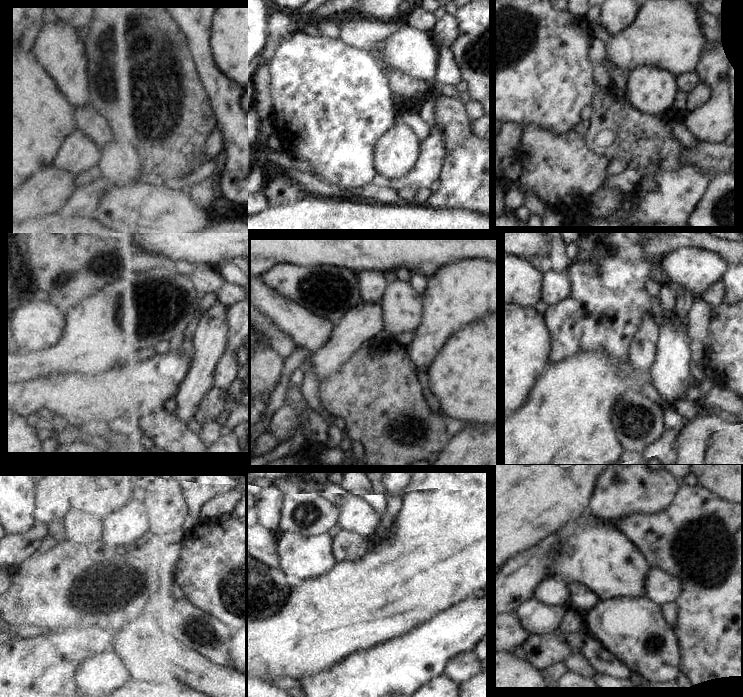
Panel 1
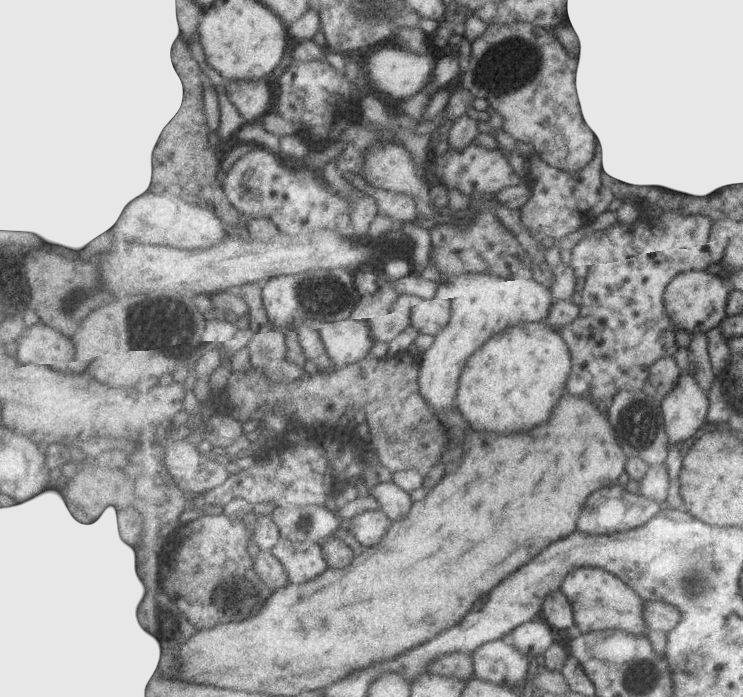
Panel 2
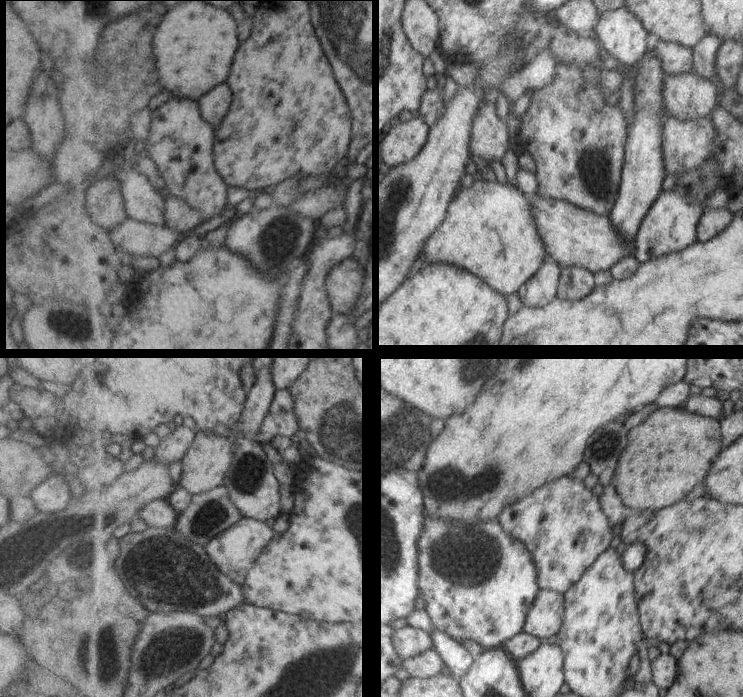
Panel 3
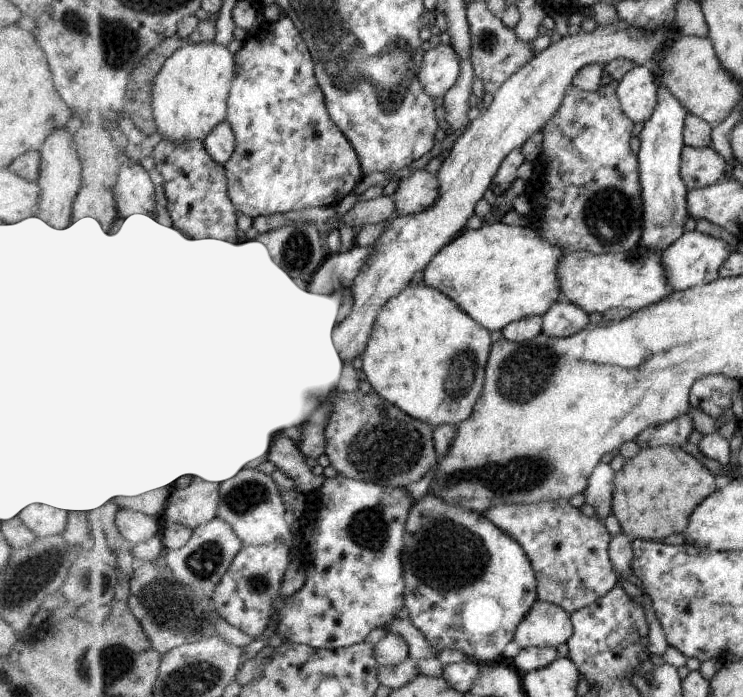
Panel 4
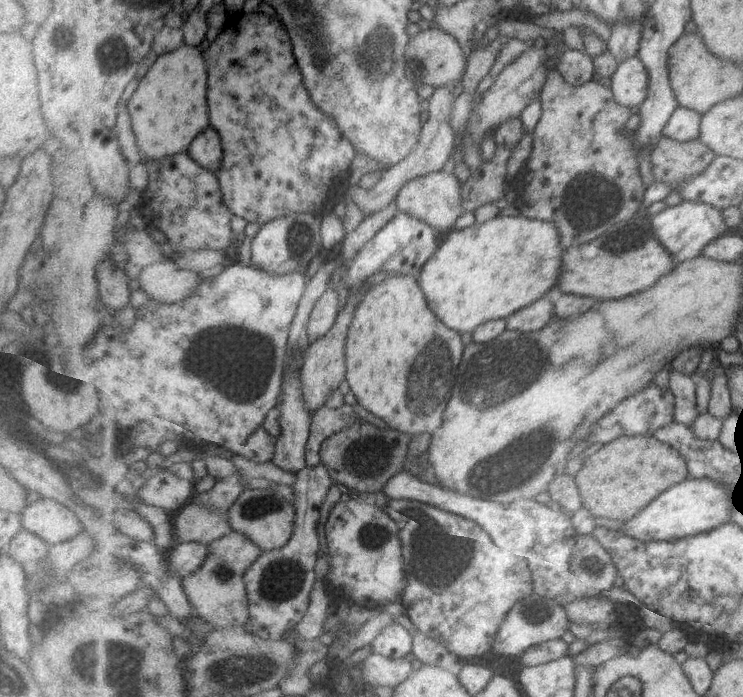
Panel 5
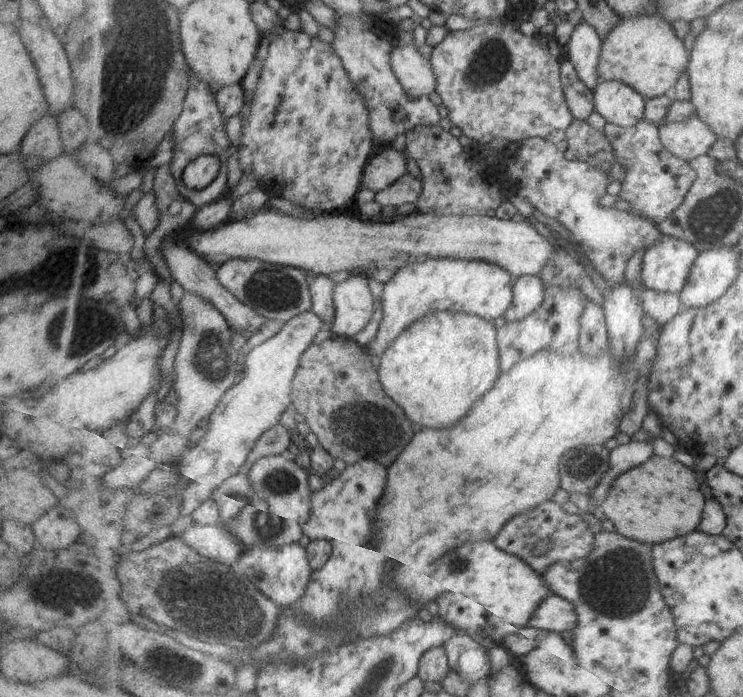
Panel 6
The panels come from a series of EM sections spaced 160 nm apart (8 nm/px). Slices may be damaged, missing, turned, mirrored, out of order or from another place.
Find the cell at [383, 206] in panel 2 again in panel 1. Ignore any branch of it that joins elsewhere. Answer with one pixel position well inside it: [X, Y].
[435, 148]

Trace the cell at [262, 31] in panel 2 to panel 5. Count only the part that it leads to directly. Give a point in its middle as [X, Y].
[170, 109]

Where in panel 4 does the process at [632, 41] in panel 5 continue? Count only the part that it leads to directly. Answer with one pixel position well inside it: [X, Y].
[658, 9]

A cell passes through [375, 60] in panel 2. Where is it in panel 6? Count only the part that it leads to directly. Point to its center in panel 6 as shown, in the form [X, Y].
[417, 75]

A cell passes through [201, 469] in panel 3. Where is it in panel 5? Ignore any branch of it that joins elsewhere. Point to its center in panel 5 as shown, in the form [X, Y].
[195, 525]

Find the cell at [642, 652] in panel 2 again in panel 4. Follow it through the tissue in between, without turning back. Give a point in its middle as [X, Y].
[554, 689]

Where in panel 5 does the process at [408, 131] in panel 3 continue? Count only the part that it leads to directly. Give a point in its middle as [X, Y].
[442, 200]

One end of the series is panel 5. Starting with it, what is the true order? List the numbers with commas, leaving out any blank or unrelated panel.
5, 4, 3, 6, 1, 2

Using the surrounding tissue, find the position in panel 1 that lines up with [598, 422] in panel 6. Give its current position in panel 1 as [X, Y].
[655, 392]

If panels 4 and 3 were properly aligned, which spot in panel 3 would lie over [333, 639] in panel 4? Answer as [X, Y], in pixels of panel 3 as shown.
[321, 608]

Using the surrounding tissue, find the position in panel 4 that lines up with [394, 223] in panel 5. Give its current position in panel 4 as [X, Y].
[400, 224]

